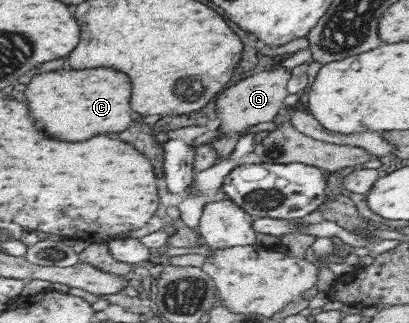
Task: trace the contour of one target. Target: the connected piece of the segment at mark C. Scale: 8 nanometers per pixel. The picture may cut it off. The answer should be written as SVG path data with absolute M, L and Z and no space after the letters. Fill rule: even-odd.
M60 69L32 78L24 90L34 126L60 142L86 142L102 134L118 134L130 126L130 82L126 74L96 70Z

